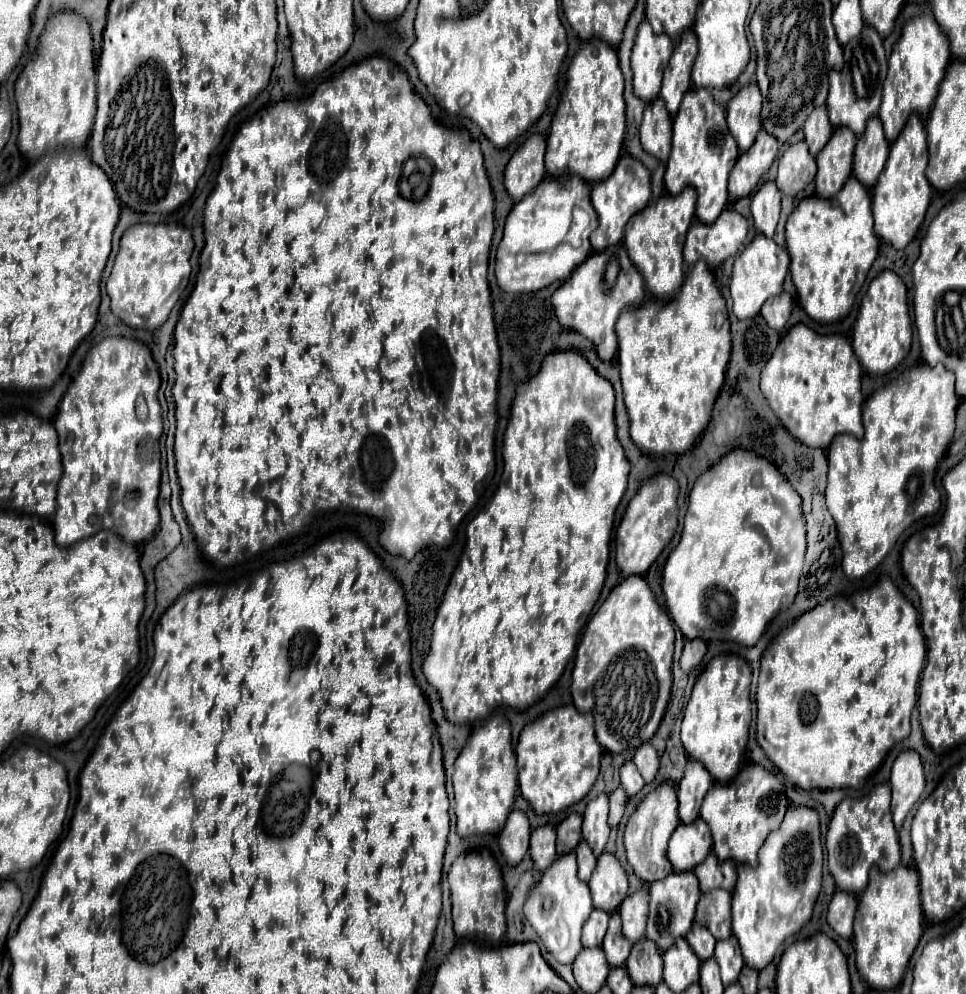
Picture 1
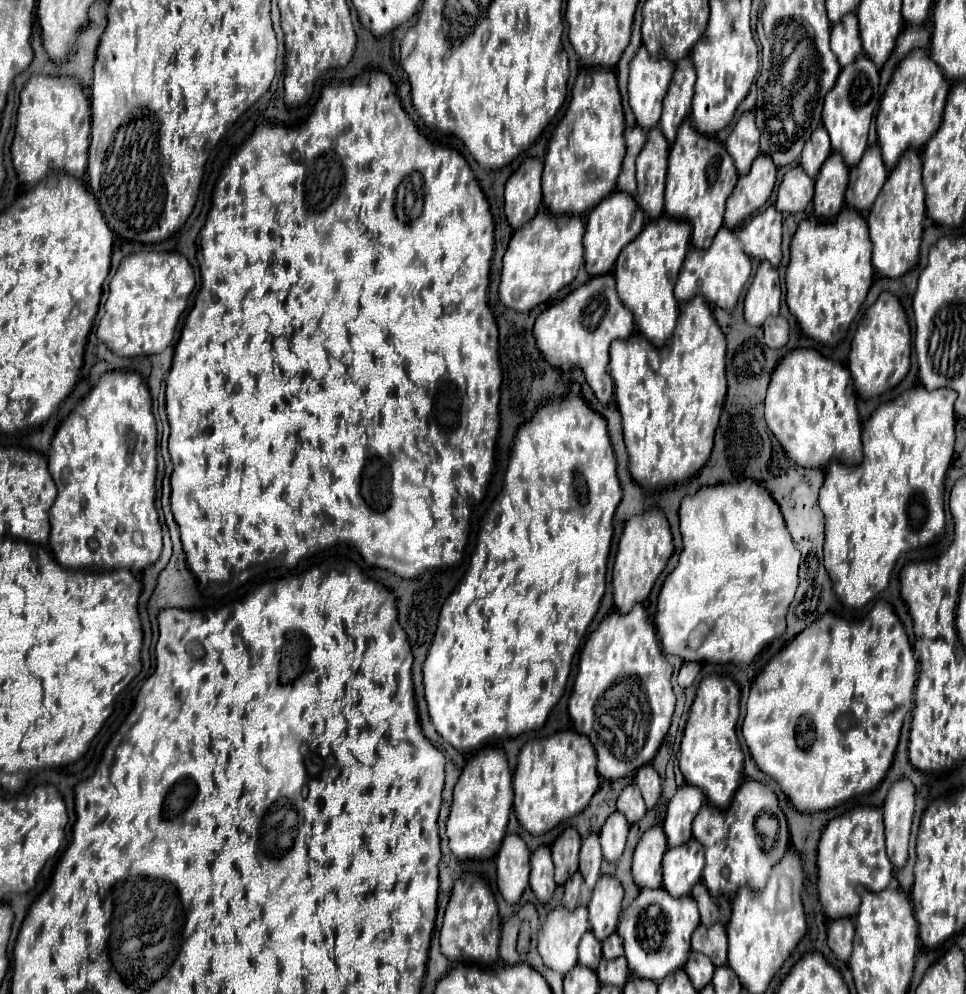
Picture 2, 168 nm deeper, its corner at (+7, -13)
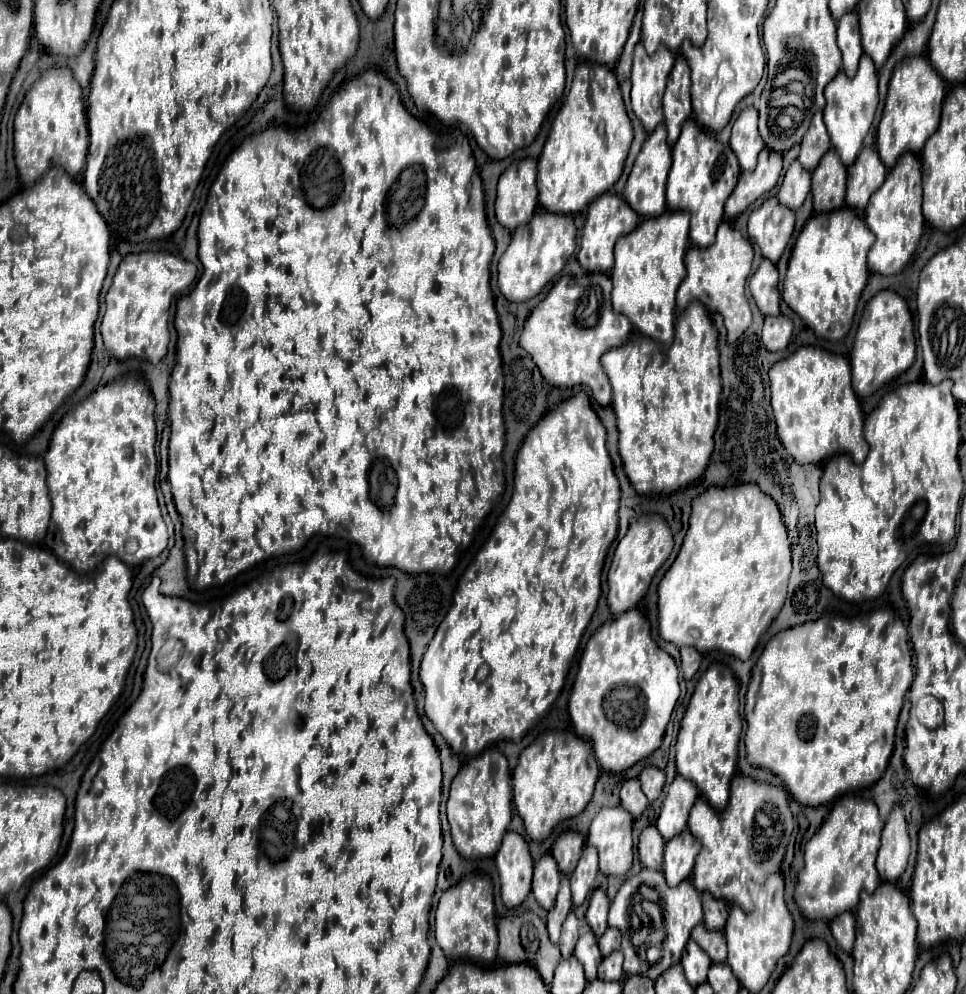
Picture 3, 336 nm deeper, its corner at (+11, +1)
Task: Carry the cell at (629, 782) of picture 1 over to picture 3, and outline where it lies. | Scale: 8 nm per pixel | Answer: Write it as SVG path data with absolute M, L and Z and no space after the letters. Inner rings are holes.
M632 778L632 780L626 780L622 784L622 790L620 790L620 800L622 800L622 808L628 810L634 818L638 818L644 808L648 806L648 798L644 796L642 788L640 788L640 780L638 778Z

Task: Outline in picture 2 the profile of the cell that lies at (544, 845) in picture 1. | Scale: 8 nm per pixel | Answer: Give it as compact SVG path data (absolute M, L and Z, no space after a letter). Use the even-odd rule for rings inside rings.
M542 846L532 854L530 860L532 872L530 872L530 888L534 890L536 898L542 904L548 904L552 900L552 894L556 890L556 882L554 882L554 862L552 862L552 854L550 848Z

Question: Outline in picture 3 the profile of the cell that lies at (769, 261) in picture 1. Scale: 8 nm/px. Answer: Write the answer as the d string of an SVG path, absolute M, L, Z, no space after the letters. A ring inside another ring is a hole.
M764 258L758 270L750 276L750 294L758 310L766 316L780 314L780 290L778 290L778 270L768 258Z

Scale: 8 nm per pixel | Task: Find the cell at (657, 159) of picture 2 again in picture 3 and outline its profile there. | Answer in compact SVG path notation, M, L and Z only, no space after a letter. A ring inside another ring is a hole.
M660 124L644 142L634 168L628 176L626 182L626 190L624 190L624 200L642 216L642 218L652 218L664 212L666 208L666 198L664 198L664 186L668 180L668 170L672 164L672 156L670 156L670 144L666 144L666 128L664 124Z

